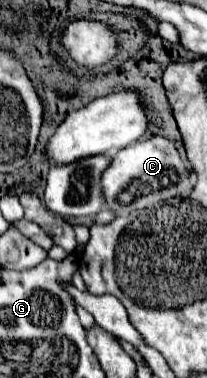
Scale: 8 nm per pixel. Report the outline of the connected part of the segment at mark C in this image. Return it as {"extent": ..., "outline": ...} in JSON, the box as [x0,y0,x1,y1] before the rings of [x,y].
{"extent":[102,136,190,216],"outline":[[[154,136],[116,152],[110,166],[102,172],[102,196],[106,208],[116,216],[132,214],[132,210],[142,210],[154,202],[178,196],[188,186],[188,178],[190,170],[180,160],[174,144],[170,144],[166,138]]]}

